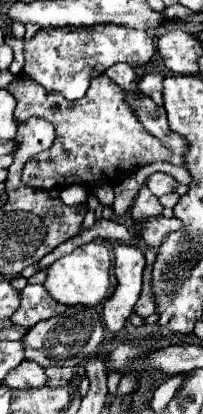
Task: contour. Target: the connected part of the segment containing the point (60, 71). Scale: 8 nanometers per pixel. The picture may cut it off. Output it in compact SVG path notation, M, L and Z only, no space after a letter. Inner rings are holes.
M106 24L106 26L92 30L88 40L76 38L76 30L62 30L62 28L58 28L58 30L38 30L32 38L24 40L24 56L26 56L26 64L24 64L26 76L30 76L38 84L42 84L48 92L58 92L66 100L80 100L86 94L90 80L104 74L106 68L110 68L112 64L126 62L134 68L146 66L154 56L154 42L144 30L134 30L134 28L116 26L116 24Z

